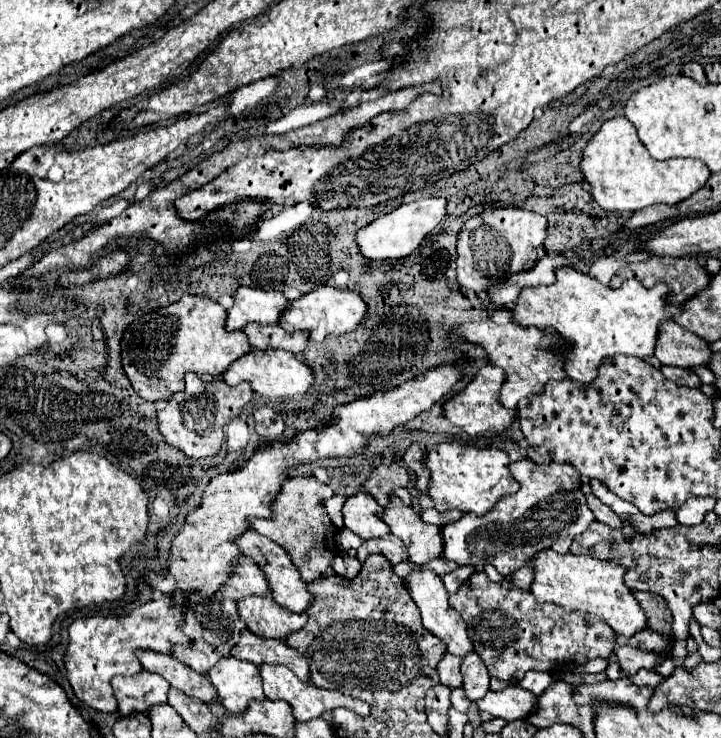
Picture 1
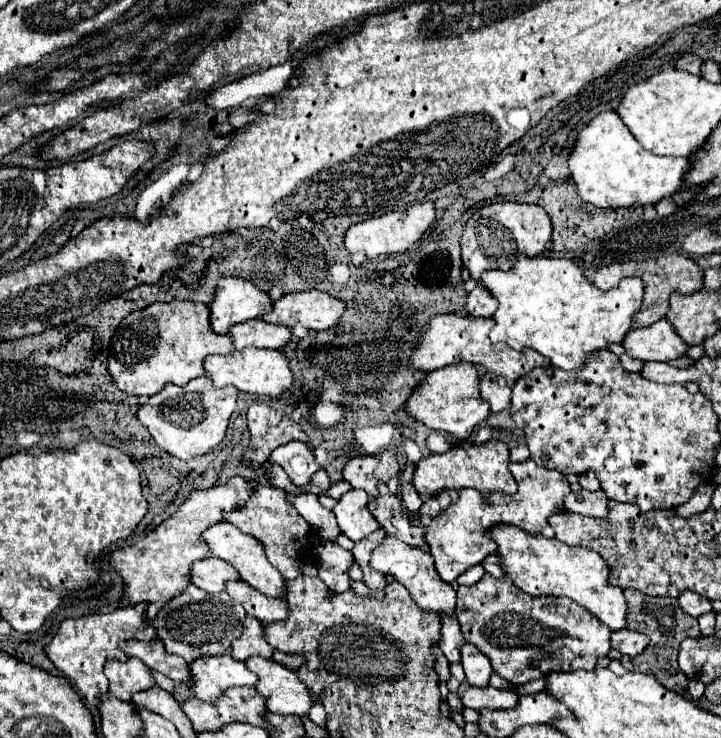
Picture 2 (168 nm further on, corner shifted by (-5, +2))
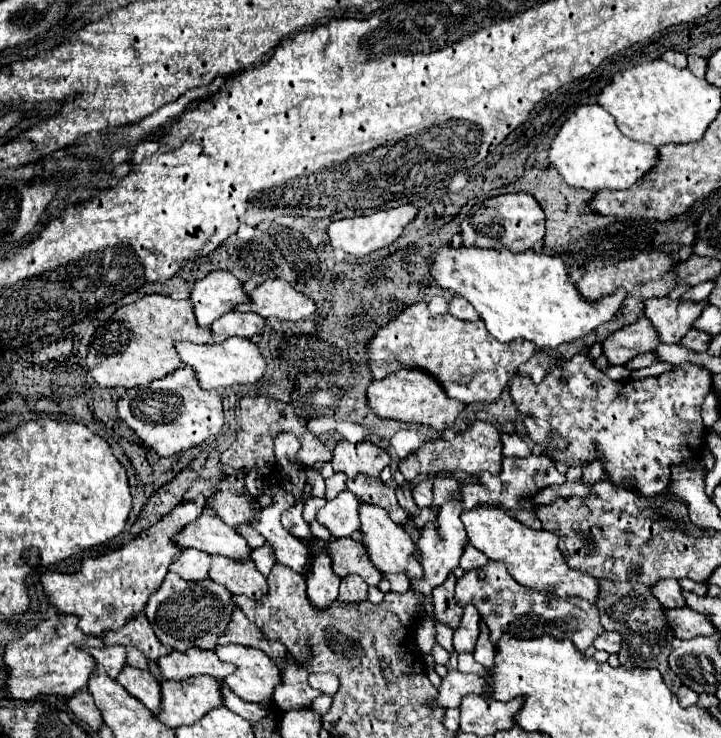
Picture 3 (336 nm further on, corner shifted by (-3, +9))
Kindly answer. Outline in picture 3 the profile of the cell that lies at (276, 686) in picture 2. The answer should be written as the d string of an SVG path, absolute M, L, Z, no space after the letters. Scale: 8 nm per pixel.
M217 646L215 654L223 662L231 662L237 670L223 678L223 682L247 702L263 702L273 696L273 688L279 684L279 668L273 660L255 648L247 646Z

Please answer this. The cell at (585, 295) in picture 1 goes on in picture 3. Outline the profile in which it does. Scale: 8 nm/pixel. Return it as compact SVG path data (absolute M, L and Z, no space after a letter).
M449 244L441 246L431 256L429 272L439 288L451 290L455 296L471 302L489 334L499 342L525 338L537 348L557 348L563 342L583 338L599 324L609 322L625 298L625 290L619 288L615 294L589 304L579 296L561 258L537 254L533 250L513 254L509 248L453 248Z

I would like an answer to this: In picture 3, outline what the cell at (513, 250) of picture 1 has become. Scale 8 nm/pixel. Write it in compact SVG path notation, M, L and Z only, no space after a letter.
M501 194L477 202L461 222L461 234L465 246L479 248L515 248L517 252L531 250L535 242L545 236L545 214L531 194Z

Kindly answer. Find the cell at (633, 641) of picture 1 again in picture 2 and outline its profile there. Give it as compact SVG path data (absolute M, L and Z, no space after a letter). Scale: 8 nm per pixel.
M627 629L611 633L611 647L623 655L629 655L629 657L635 657L641 651L645 651L647 645L649 645L649 637L645 633L627 631Z

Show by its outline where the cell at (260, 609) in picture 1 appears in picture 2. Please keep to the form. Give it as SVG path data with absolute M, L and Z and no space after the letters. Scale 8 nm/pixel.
M245 581L227 583L227 593L233 597L235 603L241 603L249 615L265 625L285 621L289 617L289 607L285 601L269 599L261 595L255 587L249 587Z

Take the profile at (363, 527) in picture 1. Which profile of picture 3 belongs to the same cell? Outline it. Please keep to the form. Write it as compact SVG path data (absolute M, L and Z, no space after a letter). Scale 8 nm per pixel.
M341 492L337 498L329 500L319 512L317 512L317 522L323 524L333 538L343 538L351 536L353 532L359 530L359 500L349 492Z

